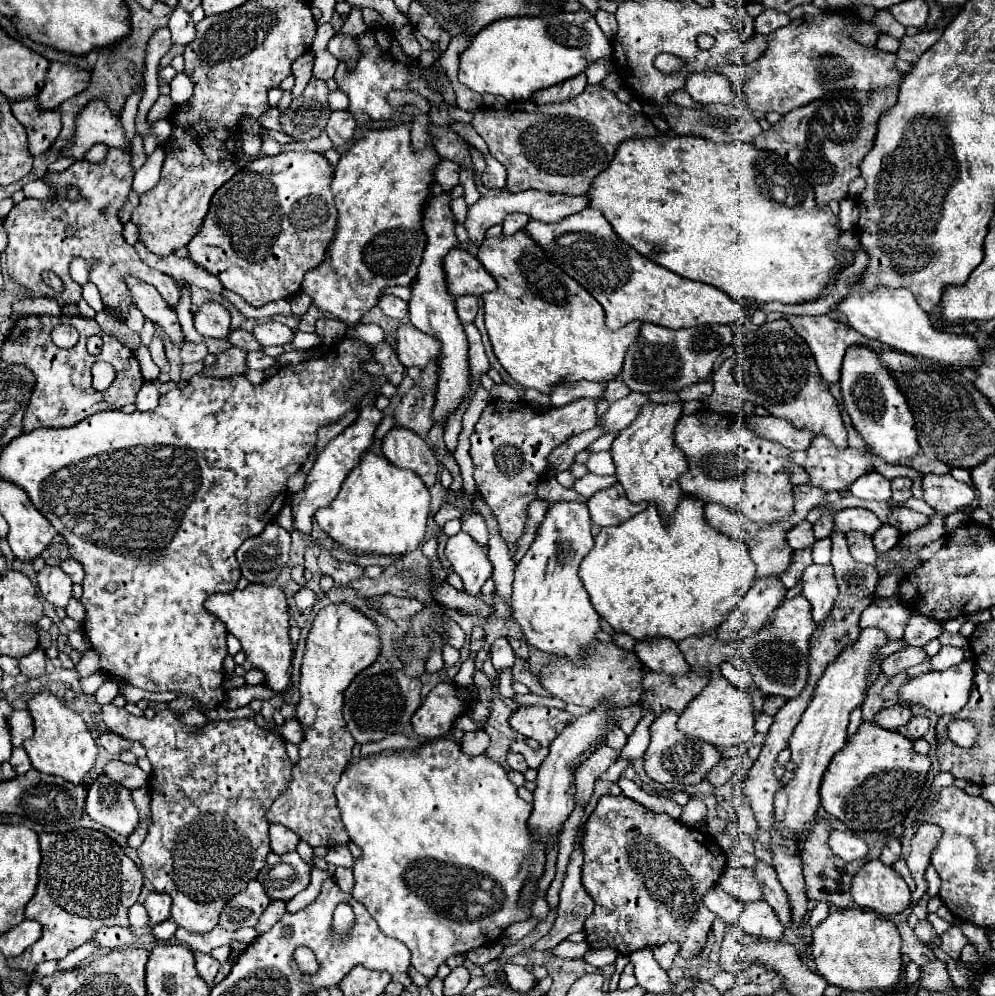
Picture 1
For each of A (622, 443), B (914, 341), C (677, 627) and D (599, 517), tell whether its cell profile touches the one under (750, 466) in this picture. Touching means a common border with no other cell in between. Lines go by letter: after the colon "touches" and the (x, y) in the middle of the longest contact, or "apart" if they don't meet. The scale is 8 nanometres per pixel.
A: touches (683, 454)
B: apart
C: touches (696, 497)
D: apart

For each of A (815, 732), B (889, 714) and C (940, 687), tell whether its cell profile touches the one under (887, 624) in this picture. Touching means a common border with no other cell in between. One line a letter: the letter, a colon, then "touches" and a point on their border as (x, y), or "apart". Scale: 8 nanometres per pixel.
A: touches (879, 628)
B: apart
C: apart

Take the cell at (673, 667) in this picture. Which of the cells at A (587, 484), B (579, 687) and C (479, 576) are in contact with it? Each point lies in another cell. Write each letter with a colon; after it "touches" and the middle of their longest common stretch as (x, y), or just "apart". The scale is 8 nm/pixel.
A: apart
B: touches (641, 661)
C: apart

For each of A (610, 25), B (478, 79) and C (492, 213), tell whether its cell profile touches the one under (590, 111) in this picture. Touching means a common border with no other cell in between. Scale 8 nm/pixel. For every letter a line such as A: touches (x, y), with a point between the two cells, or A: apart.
A: apart
B: touches (518, 100)
C: touches (544, 191)

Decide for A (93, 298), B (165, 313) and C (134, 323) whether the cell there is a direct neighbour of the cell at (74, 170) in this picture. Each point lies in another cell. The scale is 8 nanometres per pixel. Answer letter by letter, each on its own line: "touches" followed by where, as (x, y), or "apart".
A: touches (99, 293)
B: touches (139, 280)
C: touches (128, 312)

